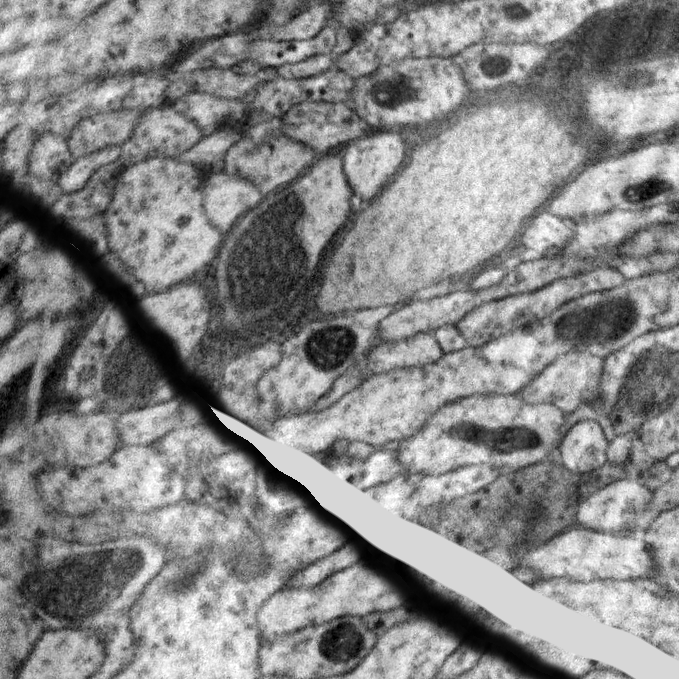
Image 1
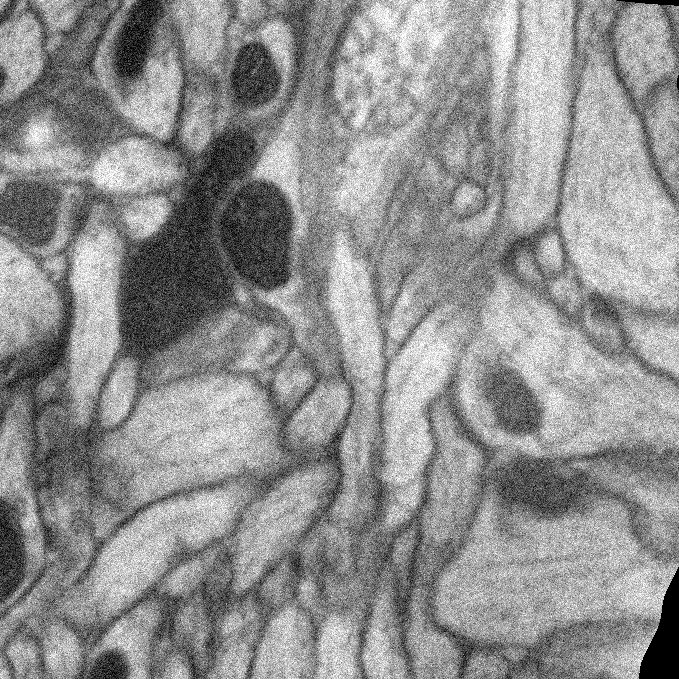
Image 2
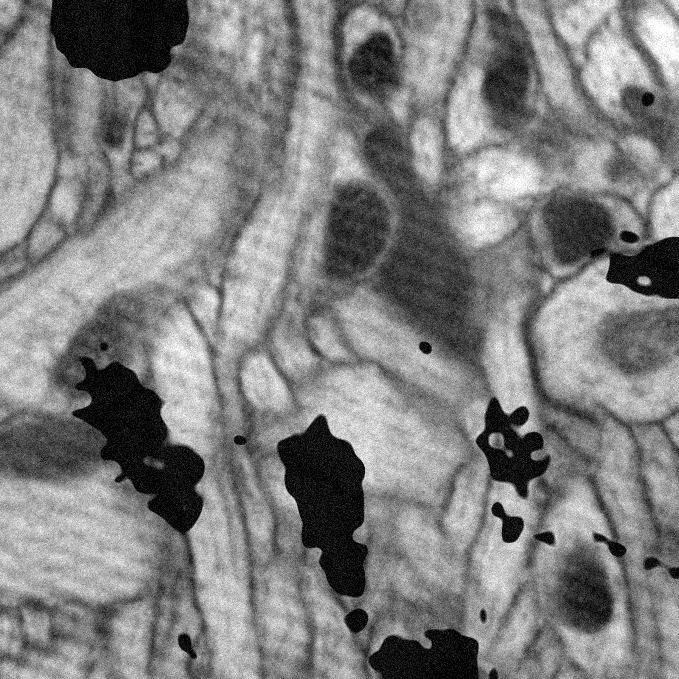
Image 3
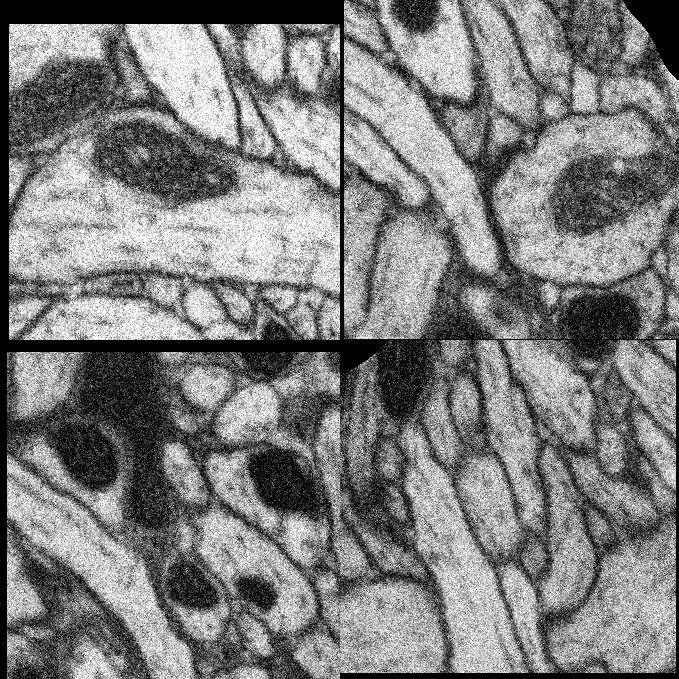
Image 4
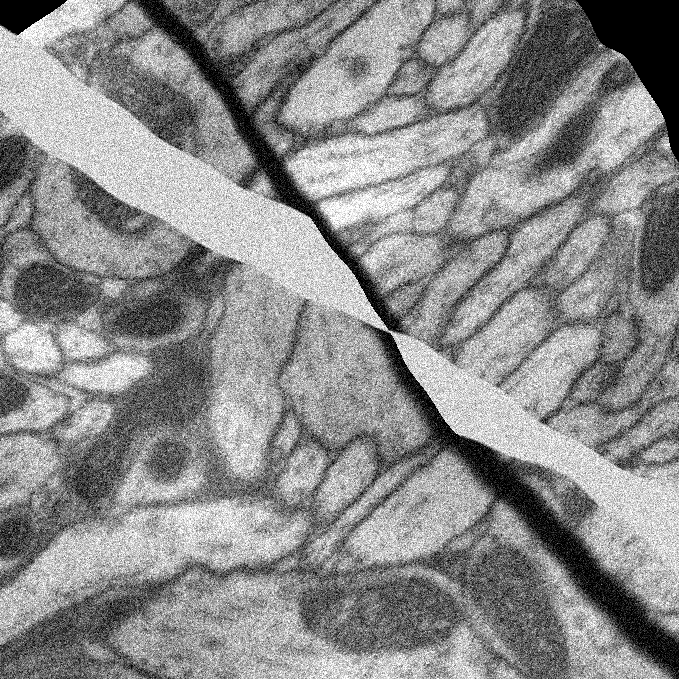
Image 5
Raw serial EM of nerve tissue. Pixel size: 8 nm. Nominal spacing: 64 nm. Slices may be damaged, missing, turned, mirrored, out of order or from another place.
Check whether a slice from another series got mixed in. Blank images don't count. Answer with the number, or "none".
1

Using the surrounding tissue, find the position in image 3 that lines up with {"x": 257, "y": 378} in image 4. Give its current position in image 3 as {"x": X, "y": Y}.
{"x": 541, "y": 198}

